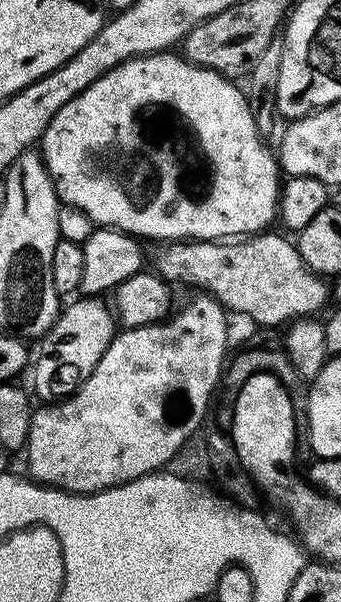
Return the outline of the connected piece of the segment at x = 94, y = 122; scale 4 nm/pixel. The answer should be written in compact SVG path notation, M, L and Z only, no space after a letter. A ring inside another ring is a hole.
M164 51L162 53L151 53L148 57L131 57L125 63L121 63L117 67L113 67L105 75L101 75L101 79L97 79L89 87L85 87L85 91L81 91L81 95L77 95L73 99L69 99L69 103L65 103L65 107L61 107L61 111L57 111L57 115L53 115L53 119L49 123L49 127L45 127L41 138L41 156L47 174L51 177L51 182L55 184L55 194L59 197L60 202L64 206L72 209L80 209L83 214L96 226L106 227L108 229L120 229L122 233L130 233L136 239L144 239L148 237L151 241L159 241L158 243L174 243L177 241L222 241L224 239L238 239L248 235L254 235L264 232L268 228L270 221L276 220L279 212L279 191L281 188L281 170L279 162L274 152L267 153L267 149L263 146L264 138L254 125L253 115L250 113L250 103L247 102L247 94L242 88L238 89L236 82L229 77L222 77L217 71L206 69L200 65L195 65L186 57L175 51Z

